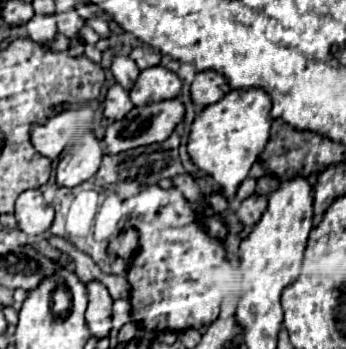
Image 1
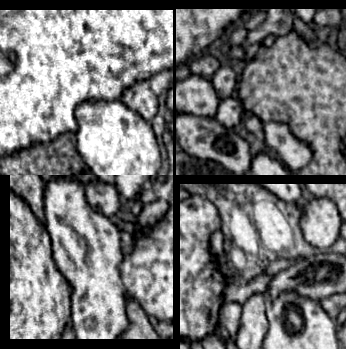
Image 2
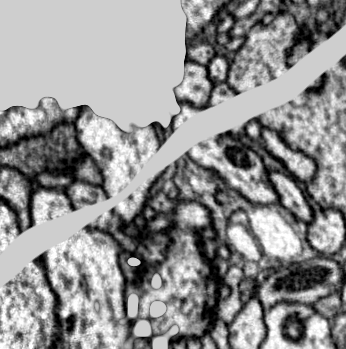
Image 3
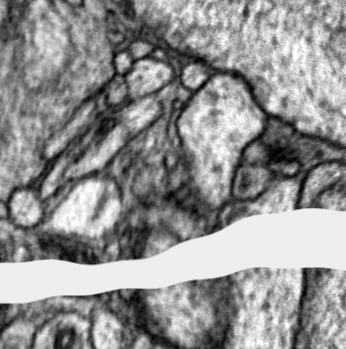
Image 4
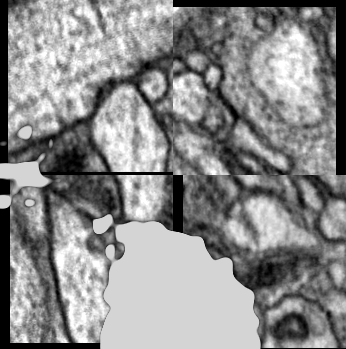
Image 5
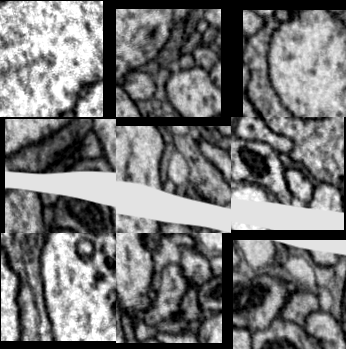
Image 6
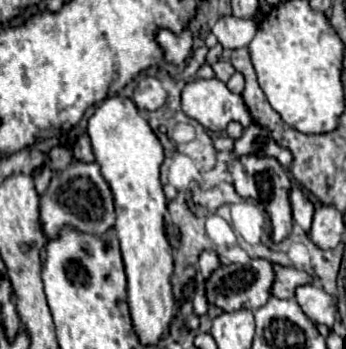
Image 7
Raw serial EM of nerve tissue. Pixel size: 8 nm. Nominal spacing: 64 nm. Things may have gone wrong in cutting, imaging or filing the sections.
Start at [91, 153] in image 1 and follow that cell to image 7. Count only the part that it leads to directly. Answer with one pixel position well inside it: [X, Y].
[303, 211]

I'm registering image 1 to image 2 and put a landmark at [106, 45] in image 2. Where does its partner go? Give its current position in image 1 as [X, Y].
[239, 36]

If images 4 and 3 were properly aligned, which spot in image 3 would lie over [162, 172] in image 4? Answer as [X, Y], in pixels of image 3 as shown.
[180, 206]

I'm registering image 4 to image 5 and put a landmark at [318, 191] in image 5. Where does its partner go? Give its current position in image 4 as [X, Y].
[40, 184]

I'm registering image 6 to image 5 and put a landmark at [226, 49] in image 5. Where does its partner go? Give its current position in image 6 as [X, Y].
[252, 45]

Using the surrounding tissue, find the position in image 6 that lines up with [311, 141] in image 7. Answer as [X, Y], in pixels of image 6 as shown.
[308, 132]

